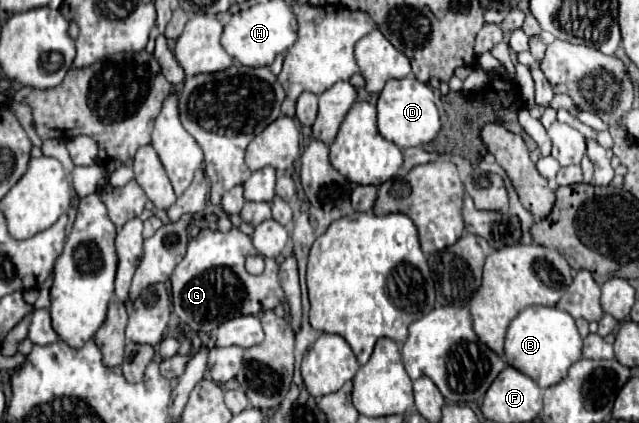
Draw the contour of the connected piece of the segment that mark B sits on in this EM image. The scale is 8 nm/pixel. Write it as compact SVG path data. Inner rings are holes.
M542 305L526 307L510 323L504 347L506 347L504 361L510 367L514 367L520 373L534 379L542 389L546 389L546 387L558 383L562 377L566 377L568 367L582 357L582 339L578 335L578 329L576 329L570 313L560 311L556 307L542 307Z

